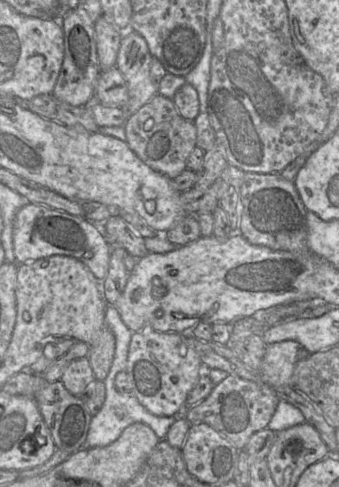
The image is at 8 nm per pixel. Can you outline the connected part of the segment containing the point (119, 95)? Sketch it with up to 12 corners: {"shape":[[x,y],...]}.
{"shape":[[116,66],[101,71],[95,98],[111,107],[129,100],[127,82]]}

